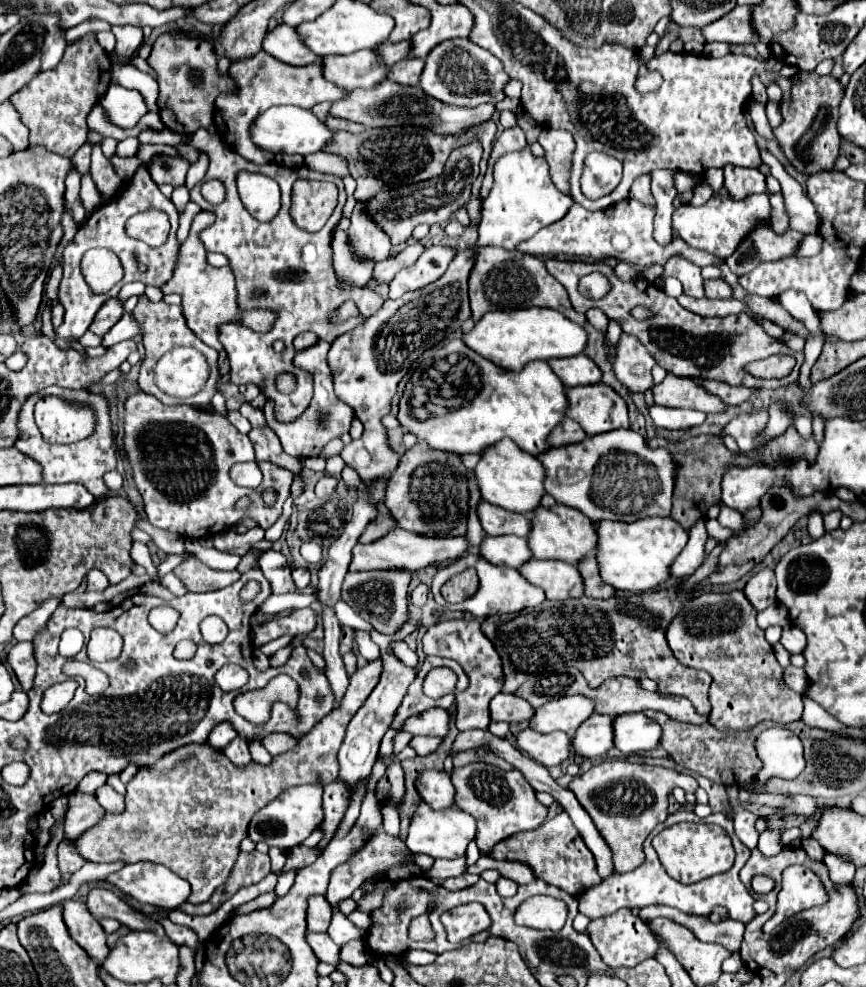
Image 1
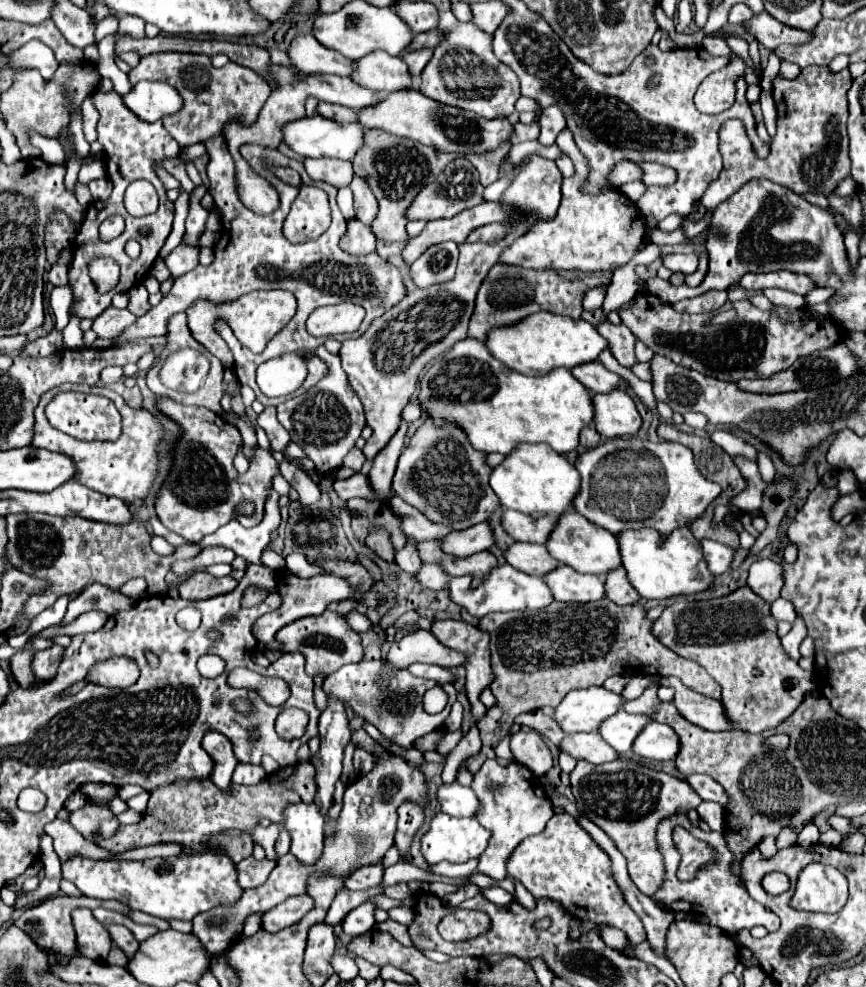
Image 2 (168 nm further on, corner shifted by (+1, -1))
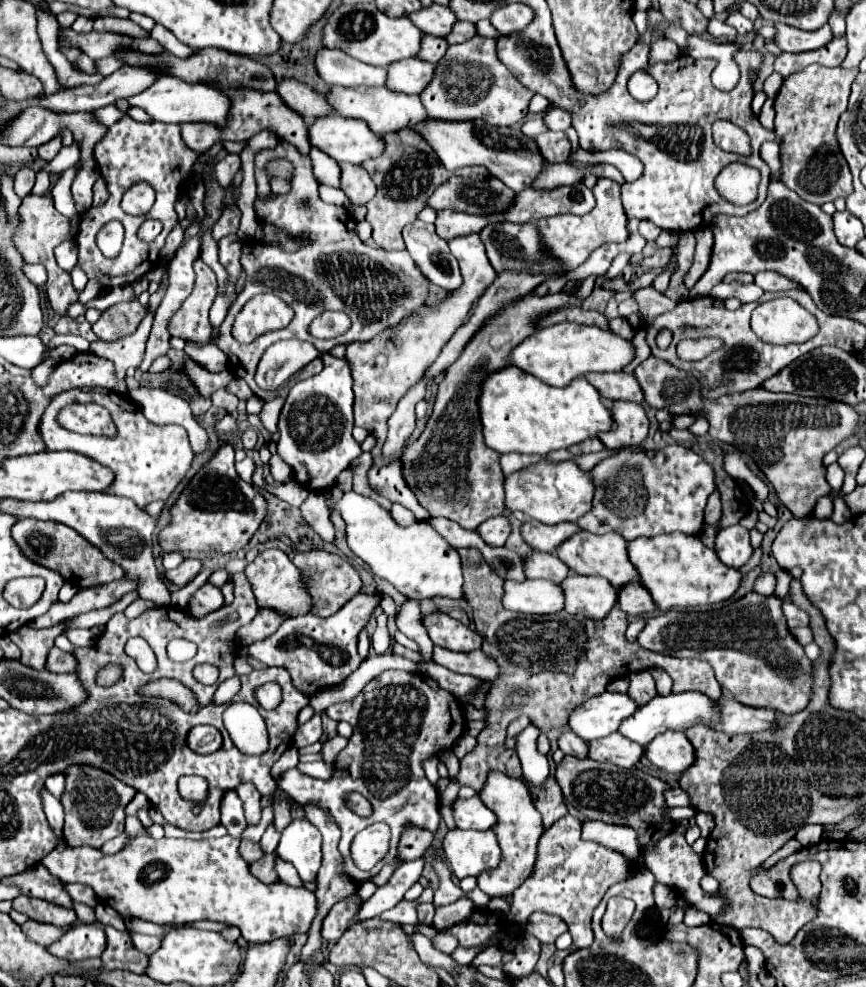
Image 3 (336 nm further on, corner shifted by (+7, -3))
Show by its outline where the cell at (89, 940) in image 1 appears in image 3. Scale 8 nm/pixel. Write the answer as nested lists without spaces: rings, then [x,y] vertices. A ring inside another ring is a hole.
[[[76,922],[60,940],[50,944],[50,952],[68,960],[86,960],[102,956],[106,948],[104,930],[98,924],[80,924]]]

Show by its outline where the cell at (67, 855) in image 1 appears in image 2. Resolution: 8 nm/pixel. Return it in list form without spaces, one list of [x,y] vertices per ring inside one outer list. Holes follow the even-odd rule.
[[[52,820],[46,826],[46,834],[54,840],[54,850],[60,860],[68,860],[72,858],[72,854],[84,854],[86,858],[100,860],[114,856],[114,852],[108,852],[102,846],[92,846],[90,842],[84,842],[84,838],[80,838],[80,832],[74,830],[68,820]]]

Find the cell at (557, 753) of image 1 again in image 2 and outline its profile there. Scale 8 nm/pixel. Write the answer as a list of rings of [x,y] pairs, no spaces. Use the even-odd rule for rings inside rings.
[[[598,732],[590,734],[568,734],[560,746],[560,750],[568,752],[576,760],[588,760],[590,764],[604,764],[618,760],[620,754],[612,750],[608,742],[602,740]]]

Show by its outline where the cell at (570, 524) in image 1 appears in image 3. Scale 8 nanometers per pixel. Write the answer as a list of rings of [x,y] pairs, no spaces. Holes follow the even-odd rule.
[[[578,530],[576,536],[570,536],[570,540],[564,540],[556,548],[556,556],[562,562],[566,562],[572,572],[584,574],[584,576],[602,576],[610,584],[614,584],[614,588],[620,588],[620,586],[628,584],[630,580],[638,580],[638,572],[628,560],[626,546],[628,546],[628,542],[622,536],[618,536],[616,532],[598,536],[598,534],[592,534],[586,530]]]

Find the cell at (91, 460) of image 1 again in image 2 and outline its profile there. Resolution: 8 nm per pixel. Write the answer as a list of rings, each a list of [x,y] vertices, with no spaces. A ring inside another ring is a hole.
[[[62,386],[62,388],[54,388],[50,392],[46,392],[34,412],[36,416],[36,426],[34,426],[34,446],[36,448],[46,448],[46,450],[52,450],[52,452],[62,452],[62,454],[68,454],[74,462],[76,462],[76,468],[78,468],[78,476],[76,480],[96,492],[102,492],[102,494],[108,494],[108,496],[116,496],[116,498],[122,498],[126,502],[136,502],[136,500],[144,500],[148,490],[152,488],[156,476],[158,476],[158,464],[160,464],[160,458],[158,458],[158,448],[160,448],[160,442],[164,438],[164,430],[158,422],[158,418],[154,414],[150,414],[148,410],[134,410],[130,408],[122,396],[118,396],[114,390],[110,388],[104,388],[104,386],[80,386],[80,392],[90,392],[90,394],[102,394],[102,396],[108,396],[118,412],[122,414],[122,422],[124,422],[124,432],[120,436],[120,440],[116,442],[86,442],[86,440],[76,440],[56,428],[52,428],[44,416],[44,406],[50,402],[50,398],[56,394],[56,392],[62,392],[62,390],[74,390],[74,386]]]

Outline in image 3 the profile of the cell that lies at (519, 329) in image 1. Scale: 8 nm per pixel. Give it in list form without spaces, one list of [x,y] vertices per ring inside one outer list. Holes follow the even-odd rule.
[[[562,322],[554,326],[546,326],[532,336],[528,336],[522,344],[518,344],[510,352],[510,362],[540,378],[550,386],[566,386],[570,380],[584,376],[588,372],[618,372],[634,358],[632,342],[620,338],[610,330],[602,330],[596,326],[582,326],[572,322]]]

